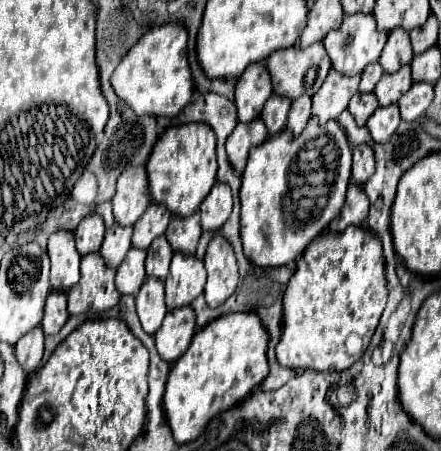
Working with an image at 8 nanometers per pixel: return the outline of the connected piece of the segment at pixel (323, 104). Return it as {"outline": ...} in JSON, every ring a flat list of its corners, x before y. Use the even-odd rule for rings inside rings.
{"outline":[[329,71,325,83,321,89,313,95,313,107,311,115,319,121,319,125,325,125,331,119,337,119,345,109,349,99,359,91,359,75,347,77,337,71]]}

